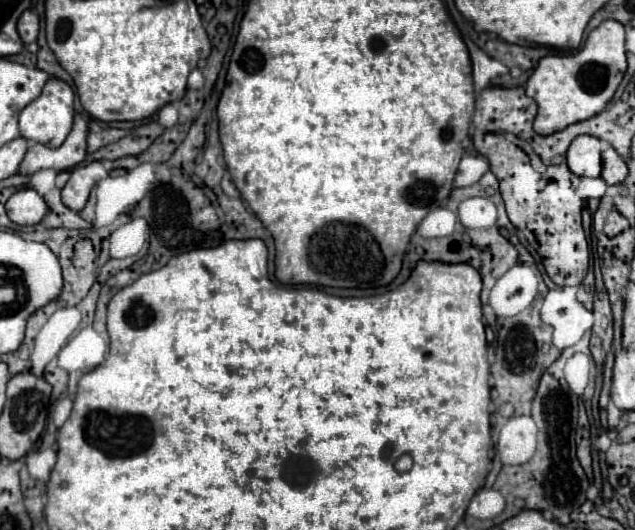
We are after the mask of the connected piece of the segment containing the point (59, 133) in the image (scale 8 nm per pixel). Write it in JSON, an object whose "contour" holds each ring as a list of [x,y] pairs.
{"contour":[[[50,78],[46,82],[42,94],[22,110],[22,114],[20,114],[20,134],[26,140],[42,142],[46,146],[60,146],[70,132],[72,120],[74,120],[74,92],[72,92],[72,88],[60,78]]]}

